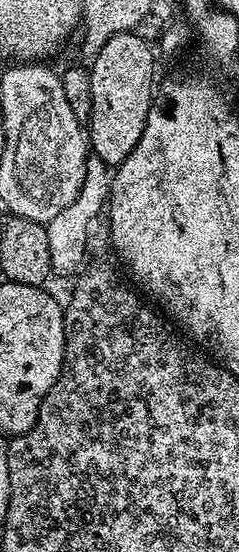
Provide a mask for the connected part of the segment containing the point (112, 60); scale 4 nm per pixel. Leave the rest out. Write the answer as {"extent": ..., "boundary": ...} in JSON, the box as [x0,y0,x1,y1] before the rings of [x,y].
{"extent":[86,31,156,166],"boundary":[[[139,31],[119,32],[106,42],[91,57],[92,64],[88,68],[90,74],[90,98],[92,109],[86,121],[86,135],[90,145],[91,155],[102,158],[109,166],[119,166],[124,159],[138,146],[138,138],[142,138],[142,130],[146,126],[148,111],[154,99],[154,84],[152,75],[156,72],[156,56],[152,48],[140,37]]]}

